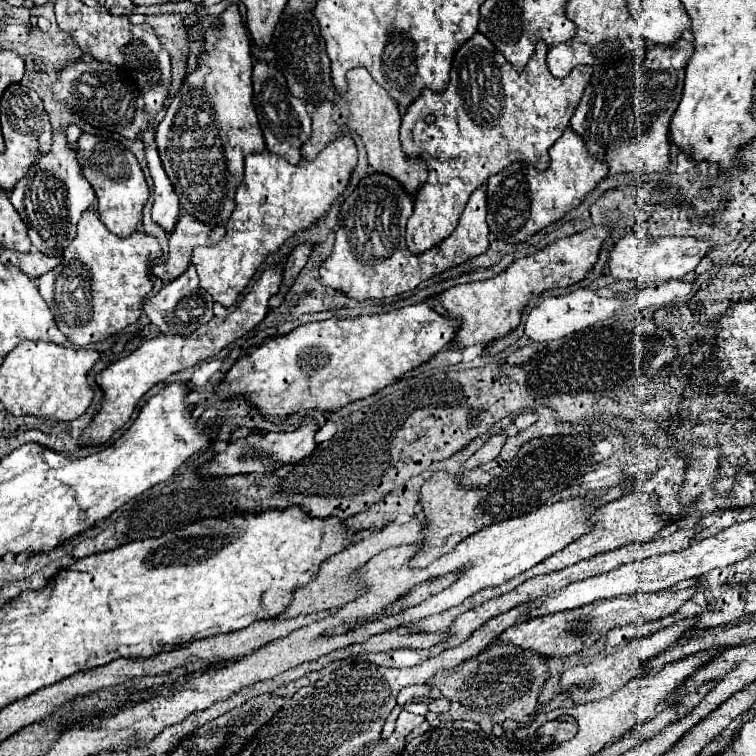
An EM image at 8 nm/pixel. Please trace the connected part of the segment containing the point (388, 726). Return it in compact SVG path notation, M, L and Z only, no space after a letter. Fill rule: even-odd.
M397 705L397 707L395 707L395 709L391 711L389 717L385 721L385 725L381 733L382 739L387 739L395 731L395 723L396 723L399 713L401 713L401 707Z

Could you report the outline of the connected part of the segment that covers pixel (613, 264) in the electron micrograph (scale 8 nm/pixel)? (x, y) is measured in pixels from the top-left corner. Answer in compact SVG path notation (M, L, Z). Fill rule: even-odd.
M625 235L615 245L611 259L609 259L609 267L611 267L611 275L615 279L627 279L627 281L635 281L639 285L651 285L657 281L679 279L679 277L691 273L709 251L711 251L711 243L707 239L695 239L695 237L657 237L657 239L645 237L645 239L639 239L635 235Z

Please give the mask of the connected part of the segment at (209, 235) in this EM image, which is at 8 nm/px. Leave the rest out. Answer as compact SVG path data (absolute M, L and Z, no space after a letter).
M189 213L179 215L179 223L169 235L169 255L163 261L155 261L151 273L161 277L163 281L175 279L175 275L183 273L191 263L191 251L195 245L217 243L223 237L225 225L211 227Z

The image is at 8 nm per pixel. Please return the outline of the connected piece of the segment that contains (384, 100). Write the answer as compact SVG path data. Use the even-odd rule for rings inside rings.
M363 65L347 71L347 91L343 95L335 95L335 99L325 99L315 105L311 119L313 131L303 145L303 159L313 159L341 131L357 131L365 141L369 165L373 171L381 171L393 179L399 179L411 193L415 193L423 179L427 179L427 163L417 157L405 157L403 153L403 145L399 141L401 109L397 101L369 75Z

